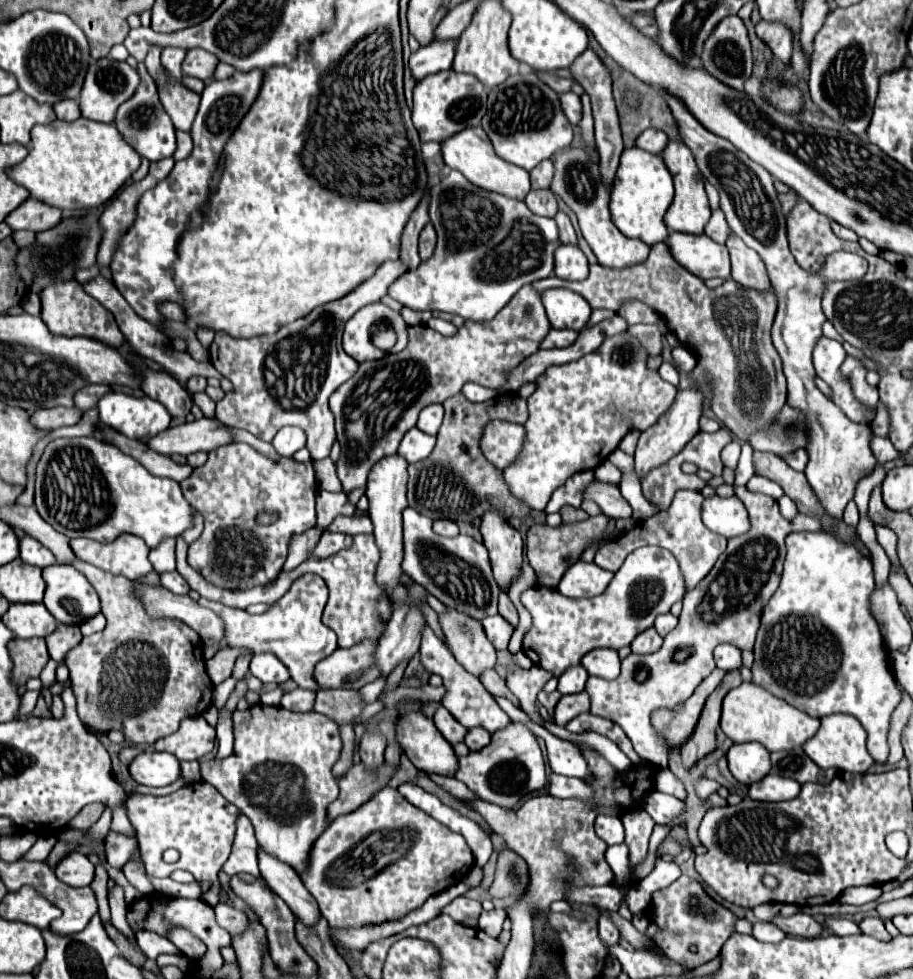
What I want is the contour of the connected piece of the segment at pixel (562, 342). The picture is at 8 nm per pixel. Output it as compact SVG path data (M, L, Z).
M550 329L546 339L540 343L540 349L554 349L554 347L568 347L576 341L574 329Z

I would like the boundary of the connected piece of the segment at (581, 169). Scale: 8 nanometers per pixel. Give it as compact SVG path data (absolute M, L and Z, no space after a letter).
M568 147L556 153L554 155L554 179L552 179L550 191L558 195L576 213L580 231L602 267L626 269L630 265L640 265L648 259L650 247L646 243L640 243L638 239L624 237L618 231L618 227L612 223L612 217L610 217L612 189L608 189L608 185L602 179L600 161L596 153L592 153L586 147Z

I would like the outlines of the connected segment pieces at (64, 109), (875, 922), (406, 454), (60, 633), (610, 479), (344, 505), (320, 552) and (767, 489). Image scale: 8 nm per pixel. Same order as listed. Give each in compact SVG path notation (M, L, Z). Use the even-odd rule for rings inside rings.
M62 99L54 105L54 111L56 111L56 117L58 119L64 119L64 121L76 121L82 113L80 113L80 107L74 99Z
M866 917L866 919L860 923L860 931L862 931L864 935L870 935L870 937L878 939L878 941L890 941L888 931L886 931L884 923L882 923L878 917Z
M412 427L412 429L402 437L400 447L398 447L398 455L404 457L408 463L422 461L422 459L426 459L426 457L432 453L434 443L436 443L436 437L422 433L418 427Z
M58 625L58 629L46 637L48 653L58 665L64 663L66 653L72 651L76 645L80 645L80 641L82 641L82 633L74 625L70 625L70 627L68 625Z
M602 461L596 469L594 469L594 477L602 483L610 483L610 485L620 485L622 481L622 471L618 471L610 461Z
M319 490L316 496L316 513L319 527L325 531L336 515L352 515L356 507L348 501L346 493L331 493Z
M322 535L320 543L316 545L316 549L312 551L314 557L330 557L342 549L350 549L352 547L352 535Z
M754 475L750 481L748 481L748 491L754 491L754 493L766 493L770 495L772 499L780 499L782 497L782 489L778 483L766 479L766 477L760 477L760 475Z

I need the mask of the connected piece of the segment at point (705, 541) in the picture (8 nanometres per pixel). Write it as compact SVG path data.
M686 489L684 491L676 491L676 497L674 497L672 505L668 507L668 511L660 511L660 513L652 515L650 519L636 523L636 527L632 531L622 533L616 539L612 539L610 543L602 545L598 549L598 553L596 553L596 557L594 557L594 563L616 573L622 567L624 559L634 549L644 547L644 545L658 545L658 547L668 549L676 557L676 561L680 565L680 571L684 575L686 589L688 591L694 589L710 573L710 569L714 567L714 563L718 561L718 557L726 549L726 537L712 533L702 523L702 519L700 519L700 505L702 505L702 501L704 501L704 497L700 495L700 491L686 491Z

